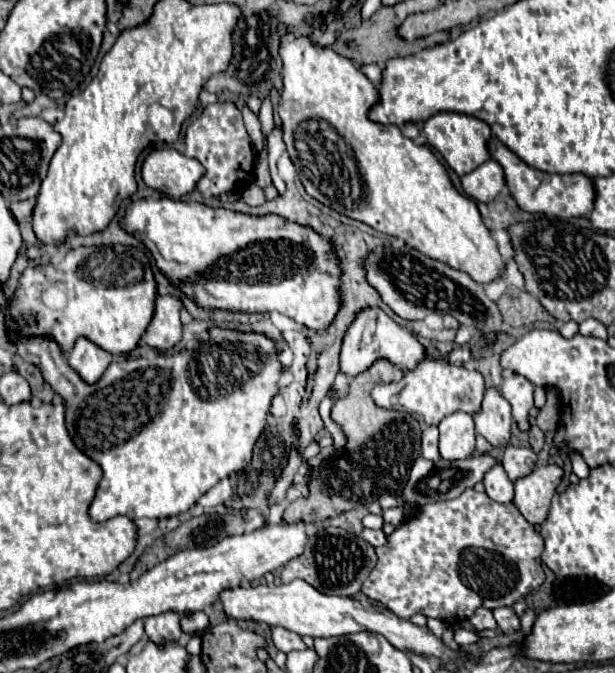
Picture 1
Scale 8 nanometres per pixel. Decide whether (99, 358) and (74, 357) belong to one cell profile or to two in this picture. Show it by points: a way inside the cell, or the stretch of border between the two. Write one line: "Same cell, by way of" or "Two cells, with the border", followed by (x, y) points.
Same cell, by way of (76, 361)

